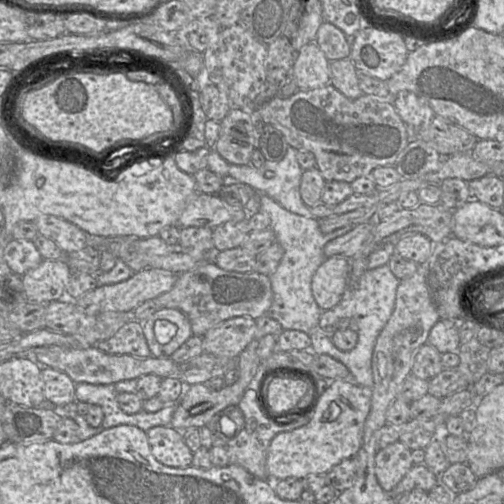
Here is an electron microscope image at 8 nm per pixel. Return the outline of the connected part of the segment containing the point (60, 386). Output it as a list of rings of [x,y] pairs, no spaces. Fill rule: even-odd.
[[[43,368],[42,379],[47,402],[56,407],[75,401],[76,383],[66,373],[53,368]]]

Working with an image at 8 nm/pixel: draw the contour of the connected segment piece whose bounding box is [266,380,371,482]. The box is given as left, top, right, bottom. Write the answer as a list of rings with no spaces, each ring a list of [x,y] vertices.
[[[334,380],[324,384],[326,389],[309,421],[272,439],[266,459],[269,481],[324,476],[341,461],[353,458],[358,453],[371,408],[371,388],[362,388],[352,380]]]

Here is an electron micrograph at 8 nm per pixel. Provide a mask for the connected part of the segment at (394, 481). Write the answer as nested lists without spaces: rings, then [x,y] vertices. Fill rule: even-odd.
[[[398,441],[377,452],[375,475],[385,492],[390,494],[414,466],[411,451]]]

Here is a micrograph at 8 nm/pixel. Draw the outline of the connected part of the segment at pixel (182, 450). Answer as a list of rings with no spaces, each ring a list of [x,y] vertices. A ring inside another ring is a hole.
[[[155,426],[146,431],[153,456],[169,467],[192,465],[193,451],[187,446],[183,432],[171,426]]]

